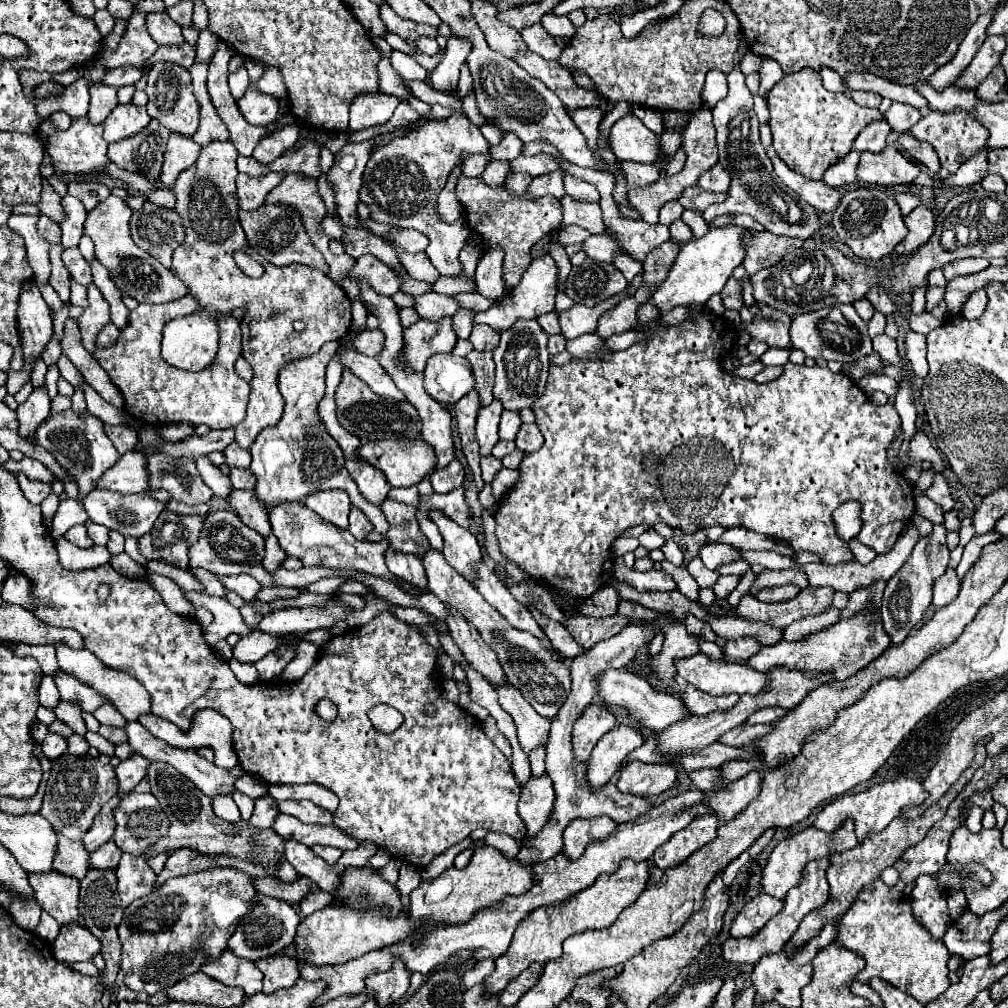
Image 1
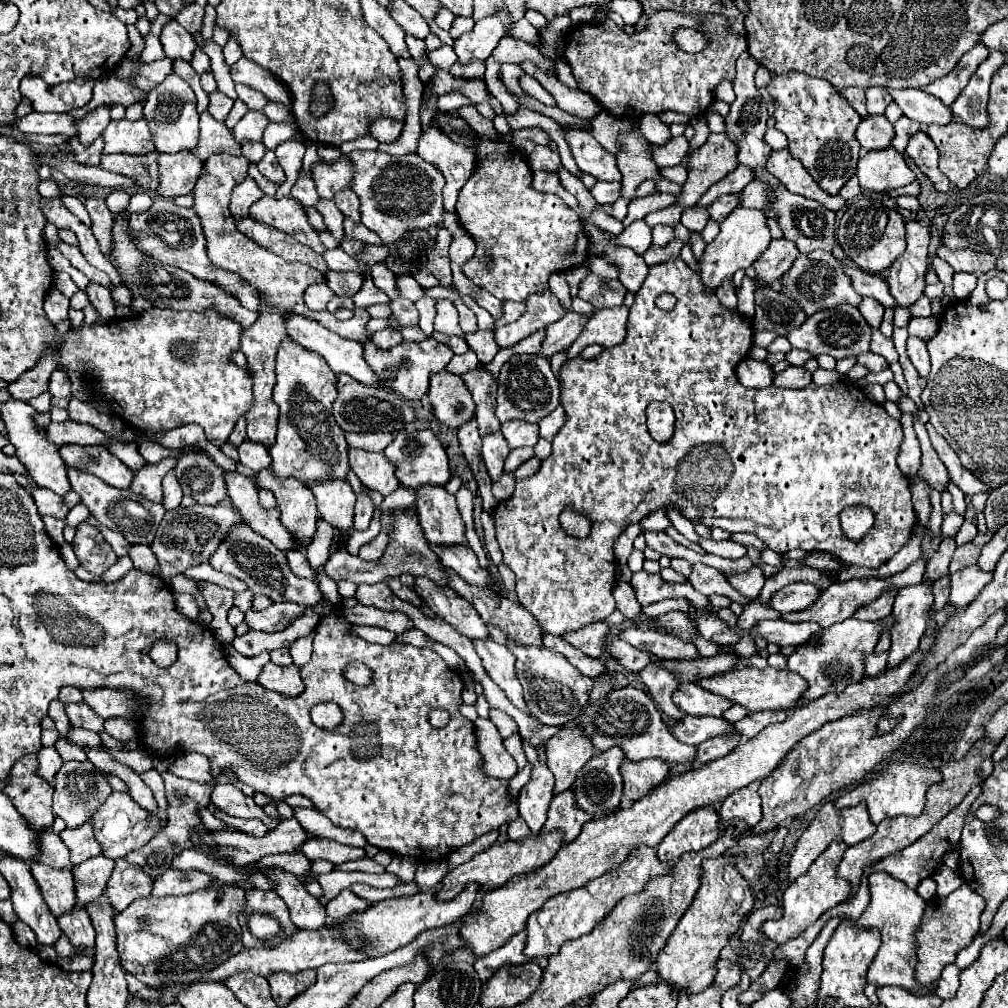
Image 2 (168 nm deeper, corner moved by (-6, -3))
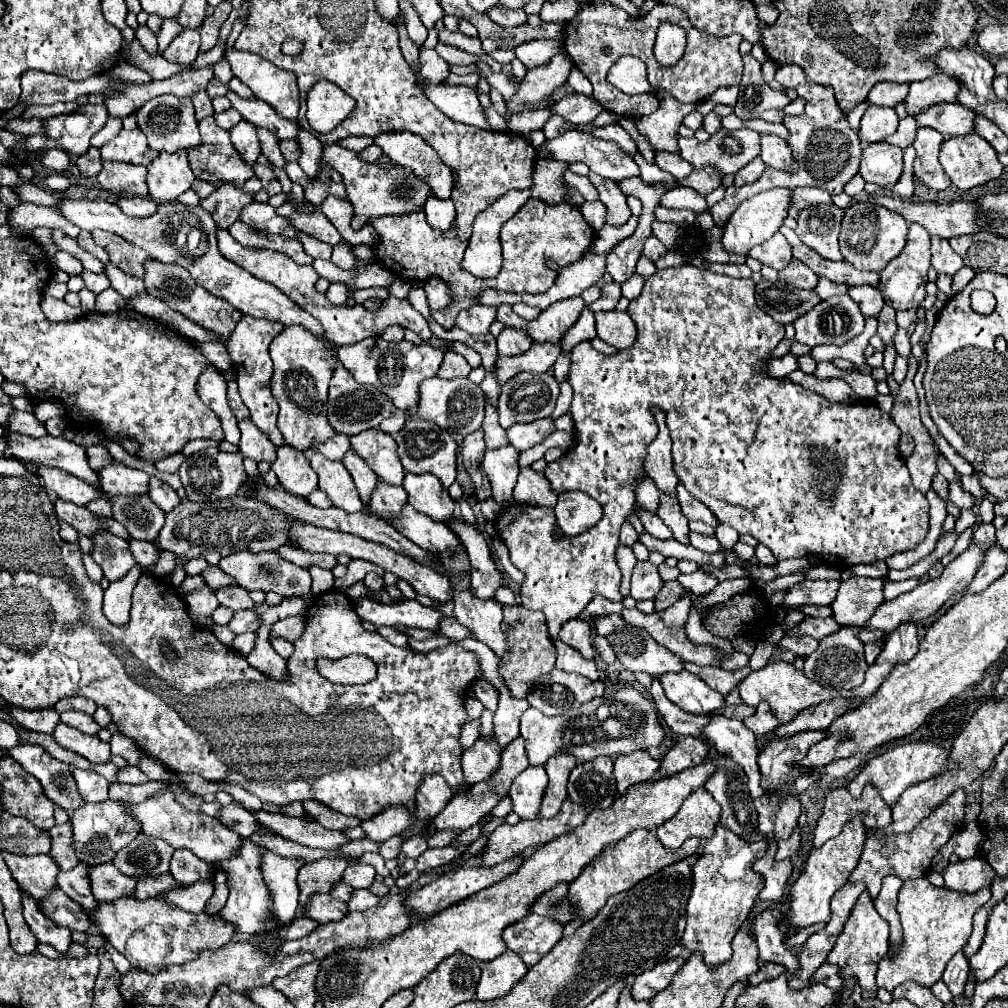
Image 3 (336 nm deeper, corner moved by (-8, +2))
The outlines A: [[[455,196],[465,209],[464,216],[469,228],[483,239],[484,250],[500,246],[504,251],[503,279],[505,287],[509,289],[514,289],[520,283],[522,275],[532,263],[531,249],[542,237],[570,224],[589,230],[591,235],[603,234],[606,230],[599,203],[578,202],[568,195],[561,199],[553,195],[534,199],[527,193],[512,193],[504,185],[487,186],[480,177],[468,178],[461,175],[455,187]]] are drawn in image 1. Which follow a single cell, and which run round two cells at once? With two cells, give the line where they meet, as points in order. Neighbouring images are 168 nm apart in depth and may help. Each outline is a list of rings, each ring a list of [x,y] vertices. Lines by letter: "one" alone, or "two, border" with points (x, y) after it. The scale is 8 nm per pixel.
A: two, border (560, 199), (560, 209), (562, 212), (560, 228)

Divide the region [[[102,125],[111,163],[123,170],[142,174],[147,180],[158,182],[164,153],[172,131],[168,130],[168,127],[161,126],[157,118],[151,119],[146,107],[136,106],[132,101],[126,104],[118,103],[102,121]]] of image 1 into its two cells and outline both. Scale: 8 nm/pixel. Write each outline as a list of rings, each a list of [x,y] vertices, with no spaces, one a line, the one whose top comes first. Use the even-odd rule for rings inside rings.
[[[132,101],[119,104],[102,121],[106,143],[113,143],[141,132],[150,123],[146,107],[136,106]]]
[[[157,118],[150,119],[148,126],[141,132],[108,143],[108,158],[118,168],[142,174],[147,180],[158,182],[171,134],[172,131],[161,126]]]

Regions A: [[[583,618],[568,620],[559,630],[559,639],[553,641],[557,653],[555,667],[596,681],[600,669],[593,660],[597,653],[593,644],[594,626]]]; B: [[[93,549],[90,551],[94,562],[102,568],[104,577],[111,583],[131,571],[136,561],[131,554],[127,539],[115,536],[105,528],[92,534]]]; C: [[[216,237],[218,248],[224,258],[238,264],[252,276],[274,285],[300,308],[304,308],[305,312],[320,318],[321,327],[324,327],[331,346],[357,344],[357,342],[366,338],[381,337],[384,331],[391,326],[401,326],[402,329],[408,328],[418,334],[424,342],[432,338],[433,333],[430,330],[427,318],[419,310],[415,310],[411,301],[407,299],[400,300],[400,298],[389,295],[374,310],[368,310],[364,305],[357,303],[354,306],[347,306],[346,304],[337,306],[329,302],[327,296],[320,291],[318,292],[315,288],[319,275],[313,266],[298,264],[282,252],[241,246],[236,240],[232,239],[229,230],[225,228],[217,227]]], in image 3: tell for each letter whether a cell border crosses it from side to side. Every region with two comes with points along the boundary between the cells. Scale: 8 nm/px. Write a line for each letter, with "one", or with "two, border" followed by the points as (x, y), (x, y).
A: two, border (558, 639), (571, 645), (585, 657), (592, 659)
B: one
C: one

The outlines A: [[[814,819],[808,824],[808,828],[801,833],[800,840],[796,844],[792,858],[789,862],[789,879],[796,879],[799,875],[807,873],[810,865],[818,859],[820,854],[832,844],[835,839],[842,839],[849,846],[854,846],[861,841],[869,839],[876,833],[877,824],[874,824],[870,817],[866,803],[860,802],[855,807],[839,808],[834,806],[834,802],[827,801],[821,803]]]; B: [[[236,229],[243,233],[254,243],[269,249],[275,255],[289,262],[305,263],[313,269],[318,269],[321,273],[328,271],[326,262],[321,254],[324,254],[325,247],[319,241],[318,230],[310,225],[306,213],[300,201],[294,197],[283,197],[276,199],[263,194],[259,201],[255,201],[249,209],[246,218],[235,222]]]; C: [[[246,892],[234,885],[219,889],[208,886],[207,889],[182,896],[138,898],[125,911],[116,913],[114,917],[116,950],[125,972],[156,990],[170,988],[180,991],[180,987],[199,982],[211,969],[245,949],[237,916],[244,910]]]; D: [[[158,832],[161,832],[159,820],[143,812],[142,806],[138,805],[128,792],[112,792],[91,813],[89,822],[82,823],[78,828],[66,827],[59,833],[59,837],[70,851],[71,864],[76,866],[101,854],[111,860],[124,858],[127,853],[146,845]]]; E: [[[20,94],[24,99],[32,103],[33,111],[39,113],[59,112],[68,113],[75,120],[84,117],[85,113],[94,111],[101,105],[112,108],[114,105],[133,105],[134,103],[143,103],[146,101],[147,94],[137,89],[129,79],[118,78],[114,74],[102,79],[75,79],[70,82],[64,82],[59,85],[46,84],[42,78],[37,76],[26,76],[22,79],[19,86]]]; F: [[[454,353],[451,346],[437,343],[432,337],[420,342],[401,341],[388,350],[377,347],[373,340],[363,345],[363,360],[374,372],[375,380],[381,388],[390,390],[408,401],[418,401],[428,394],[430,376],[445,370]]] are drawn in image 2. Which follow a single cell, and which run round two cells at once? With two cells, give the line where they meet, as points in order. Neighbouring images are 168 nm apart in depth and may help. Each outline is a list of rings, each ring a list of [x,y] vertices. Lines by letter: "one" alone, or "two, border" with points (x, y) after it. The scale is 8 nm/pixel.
A: one
B: two, border (247, 215), (252, 219), (259, 220), (279, 231), (285, 232), (299, 243), (320, 254)
C: one
D: two, border (89, 822), (92, 827), (93, 837), (101, 847), (101, 853)
E: two, border (95, 80), (88, 102), (67, 112)
F: one

